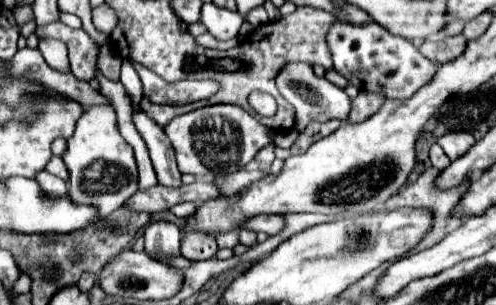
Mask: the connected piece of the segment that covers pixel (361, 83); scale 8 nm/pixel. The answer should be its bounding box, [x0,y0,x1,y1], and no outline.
[327,18,437,98]

